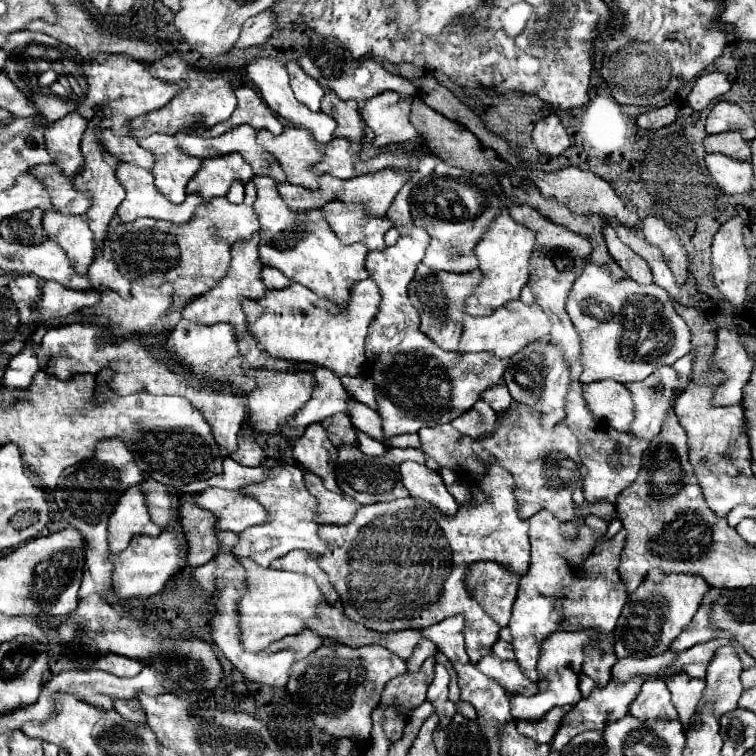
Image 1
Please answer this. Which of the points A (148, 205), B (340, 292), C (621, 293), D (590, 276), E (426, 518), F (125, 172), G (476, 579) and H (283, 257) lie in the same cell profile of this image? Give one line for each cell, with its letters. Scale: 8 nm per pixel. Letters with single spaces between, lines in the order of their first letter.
A F
B H
C D
E
G

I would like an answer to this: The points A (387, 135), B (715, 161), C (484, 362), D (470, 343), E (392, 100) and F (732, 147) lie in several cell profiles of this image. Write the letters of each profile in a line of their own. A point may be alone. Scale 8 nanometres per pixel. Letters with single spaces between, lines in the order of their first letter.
A E
B
C
D
F

